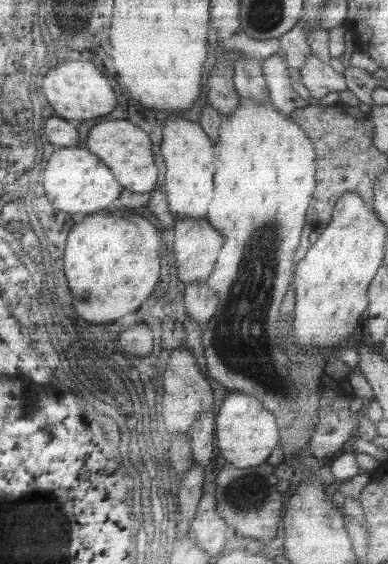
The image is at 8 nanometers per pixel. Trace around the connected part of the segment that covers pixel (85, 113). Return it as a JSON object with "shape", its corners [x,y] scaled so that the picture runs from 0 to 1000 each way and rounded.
{"shape":[[[196,106],[124,124],[119,135],[108,138],[103,160],[108,160],[113,174],[124,177],[129,191],[139,195],[139,202],[165,213],[191,213],[186,216],[191,223],[201,213],[232,213],[232,209],[284,199],[294,191],[294,177],[299,177],[278,142],[253,128],[253,121],[237,113],[206,113]]]}

